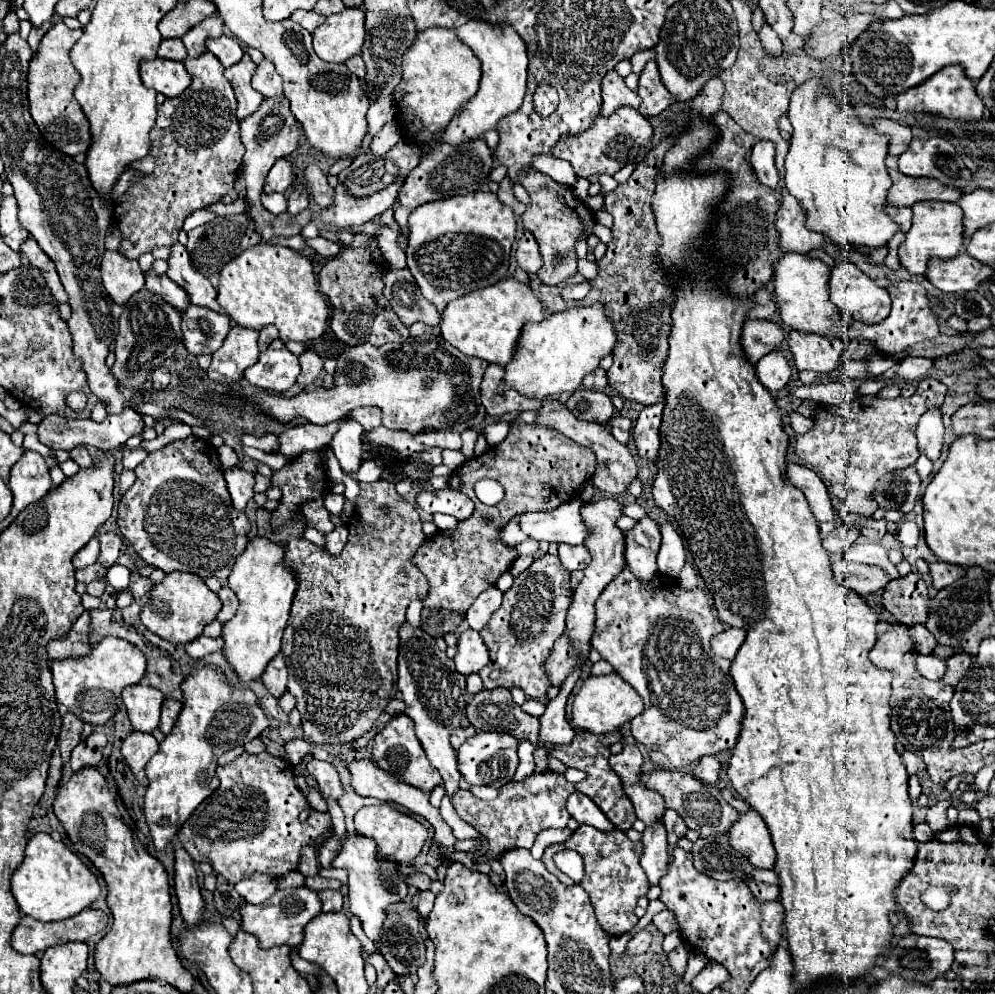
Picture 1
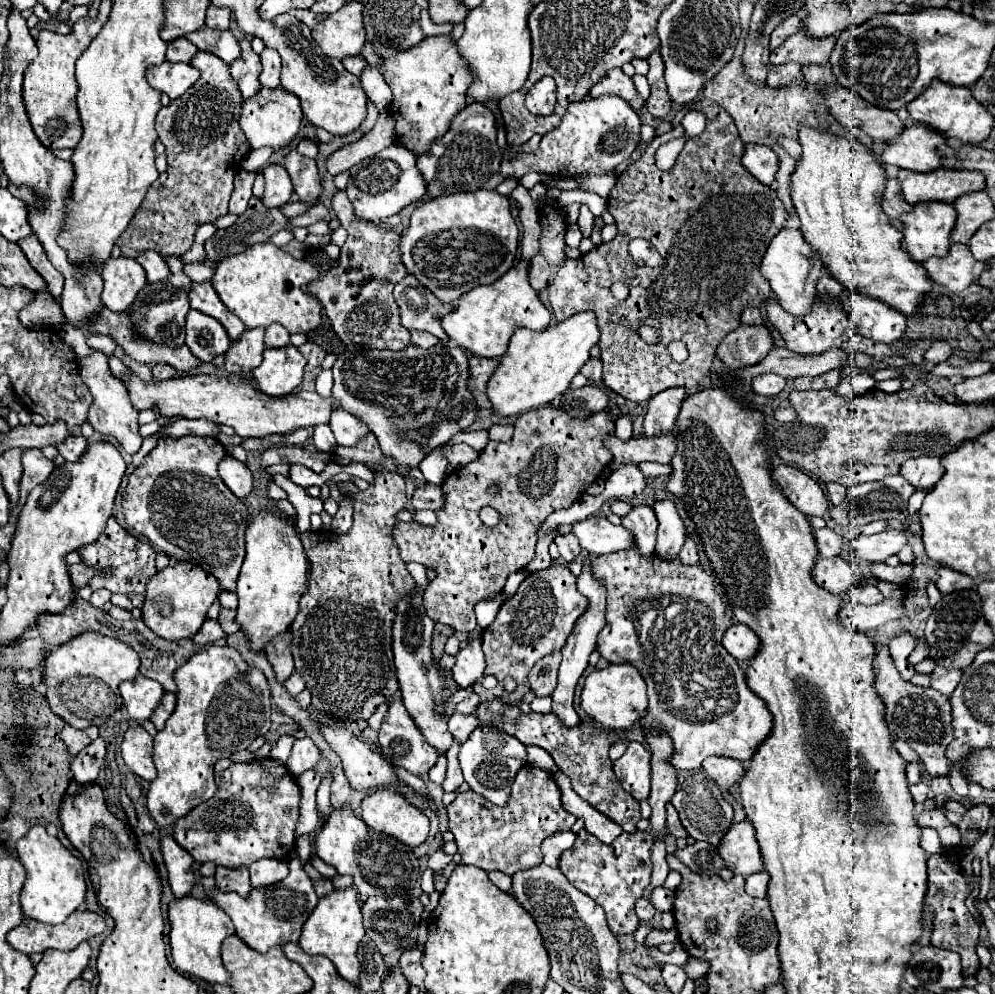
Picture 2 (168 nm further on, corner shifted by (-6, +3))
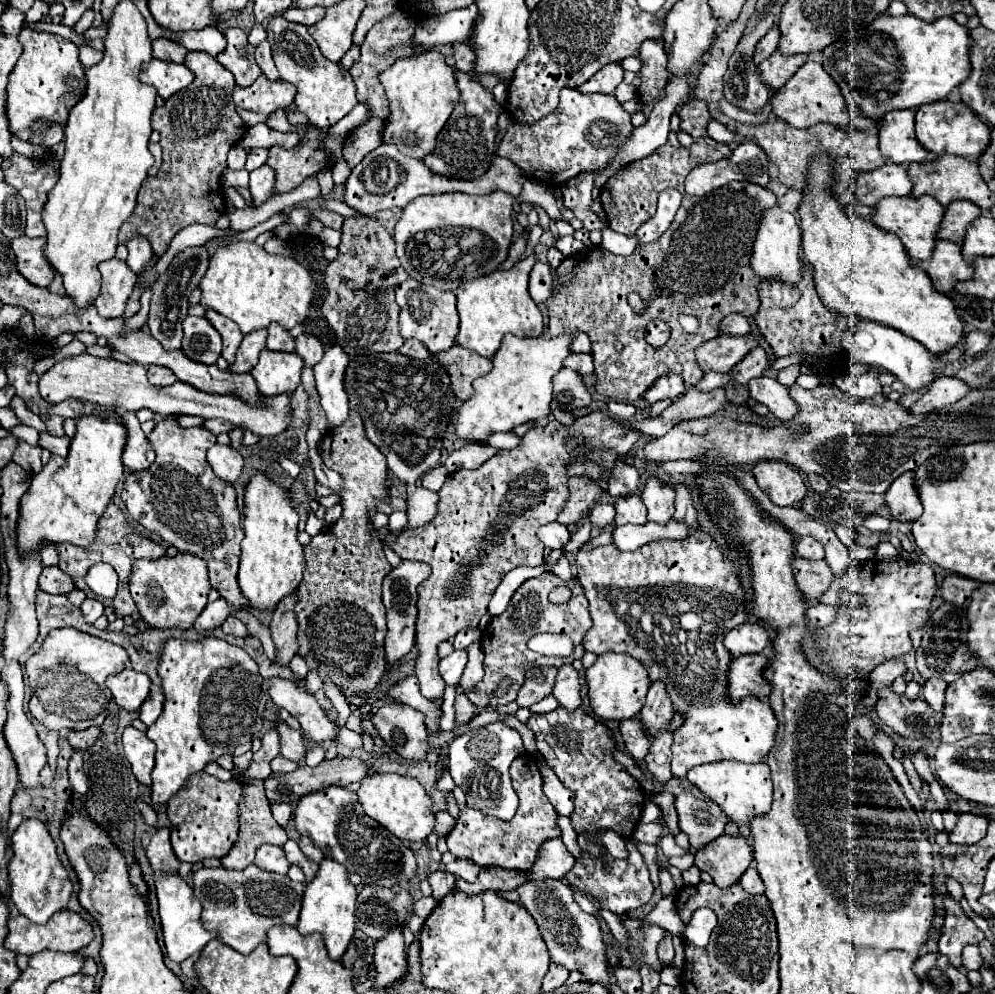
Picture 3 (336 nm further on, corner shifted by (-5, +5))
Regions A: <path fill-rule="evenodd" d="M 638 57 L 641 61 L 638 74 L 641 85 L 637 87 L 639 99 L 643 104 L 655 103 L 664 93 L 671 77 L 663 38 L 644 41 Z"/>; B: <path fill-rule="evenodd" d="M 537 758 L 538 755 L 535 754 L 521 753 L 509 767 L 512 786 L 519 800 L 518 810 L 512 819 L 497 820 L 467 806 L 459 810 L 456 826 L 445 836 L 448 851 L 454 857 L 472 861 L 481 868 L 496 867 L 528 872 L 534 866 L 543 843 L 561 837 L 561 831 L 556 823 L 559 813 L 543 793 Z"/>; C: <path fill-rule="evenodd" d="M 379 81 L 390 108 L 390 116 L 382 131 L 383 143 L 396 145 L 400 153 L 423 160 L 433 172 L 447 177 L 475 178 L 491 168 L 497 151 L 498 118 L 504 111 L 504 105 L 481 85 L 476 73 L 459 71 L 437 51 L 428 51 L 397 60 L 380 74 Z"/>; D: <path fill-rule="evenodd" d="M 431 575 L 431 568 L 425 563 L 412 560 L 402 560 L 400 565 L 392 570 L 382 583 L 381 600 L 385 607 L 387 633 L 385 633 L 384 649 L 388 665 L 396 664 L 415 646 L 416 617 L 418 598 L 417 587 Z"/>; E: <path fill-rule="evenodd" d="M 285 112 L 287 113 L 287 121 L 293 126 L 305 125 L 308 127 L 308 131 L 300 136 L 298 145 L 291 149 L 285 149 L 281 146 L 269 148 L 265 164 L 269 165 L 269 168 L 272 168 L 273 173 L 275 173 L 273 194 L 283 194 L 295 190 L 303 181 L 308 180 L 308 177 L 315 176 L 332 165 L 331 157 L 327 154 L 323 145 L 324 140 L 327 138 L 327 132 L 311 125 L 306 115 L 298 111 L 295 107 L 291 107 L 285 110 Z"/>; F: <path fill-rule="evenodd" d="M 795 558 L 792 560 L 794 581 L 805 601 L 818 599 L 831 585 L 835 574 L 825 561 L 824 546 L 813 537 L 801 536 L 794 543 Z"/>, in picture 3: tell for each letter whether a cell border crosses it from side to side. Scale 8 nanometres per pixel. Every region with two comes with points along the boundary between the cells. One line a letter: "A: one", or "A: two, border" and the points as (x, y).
A: one
B: one
C: two, border (455, 69), (453, 74), (458, 88), (459, 99), (439, 131), (434, 148), (423, 160)
D: one
E: one
F: two, border (795, 556), (809, 559), (823, 559)

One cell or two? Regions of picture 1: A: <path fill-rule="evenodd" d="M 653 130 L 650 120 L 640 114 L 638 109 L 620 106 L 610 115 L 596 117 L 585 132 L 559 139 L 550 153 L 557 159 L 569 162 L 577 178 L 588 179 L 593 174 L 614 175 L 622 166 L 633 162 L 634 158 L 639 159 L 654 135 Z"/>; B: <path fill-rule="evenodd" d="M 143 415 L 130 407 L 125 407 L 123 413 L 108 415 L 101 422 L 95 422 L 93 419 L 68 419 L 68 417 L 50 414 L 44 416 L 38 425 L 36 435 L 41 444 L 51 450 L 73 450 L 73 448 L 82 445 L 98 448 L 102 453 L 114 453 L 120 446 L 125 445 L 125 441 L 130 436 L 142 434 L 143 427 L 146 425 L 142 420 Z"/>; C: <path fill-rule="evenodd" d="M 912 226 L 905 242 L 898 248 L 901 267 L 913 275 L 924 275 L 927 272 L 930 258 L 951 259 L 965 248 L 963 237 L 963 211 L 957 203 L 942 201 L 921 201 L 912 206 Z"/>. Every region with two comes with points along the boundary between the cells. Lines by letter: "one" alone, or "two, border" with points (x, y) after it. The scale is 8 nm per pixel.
A: one
B: one
C: one

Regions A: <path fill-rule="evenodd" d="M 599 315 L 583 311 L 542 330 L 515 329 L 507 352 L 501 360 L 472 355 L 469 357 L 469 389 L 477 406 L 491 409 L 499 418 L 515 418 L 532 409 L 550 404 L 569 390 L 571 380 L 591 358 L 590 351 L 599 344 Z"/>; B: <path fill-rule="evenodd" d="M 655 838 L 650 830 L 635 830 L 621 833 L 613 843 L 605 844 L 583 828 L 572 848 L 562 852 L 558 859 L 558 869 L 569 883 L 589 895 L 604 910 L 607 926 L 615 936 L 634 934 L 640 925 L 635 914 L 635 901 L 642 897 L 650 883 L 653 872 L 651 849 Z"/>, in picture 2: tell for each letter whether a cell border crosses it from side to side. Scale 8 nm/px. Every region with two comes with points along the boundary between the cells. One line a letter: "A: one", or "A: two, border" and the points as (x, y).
A: two, border (500, 360), (486, 384), (486, 395), (490, 401), (491, 408)
B: one

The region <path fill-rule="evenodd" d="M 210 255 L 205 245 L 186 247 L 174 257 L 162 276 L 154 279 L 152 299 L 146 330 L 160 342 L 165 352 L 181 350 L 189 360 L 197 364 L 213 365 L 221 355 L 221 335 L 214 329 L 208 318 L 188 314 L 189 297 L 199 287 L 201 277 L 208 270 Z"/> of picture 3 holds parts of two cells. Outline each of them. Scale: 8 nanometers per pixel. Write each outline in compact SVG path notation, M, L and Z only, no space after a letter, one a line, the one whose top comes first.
M205 245L186 247L177 253L164 274L154 279L146 330L160 342L165 352L181 350L182 322L188 315L188 300L192 291L199 287L201 277L208 270L209 259L210 255Z
M187 315L182 322L181 353L197 364L213 365L221 355L221 335L208 318Z

